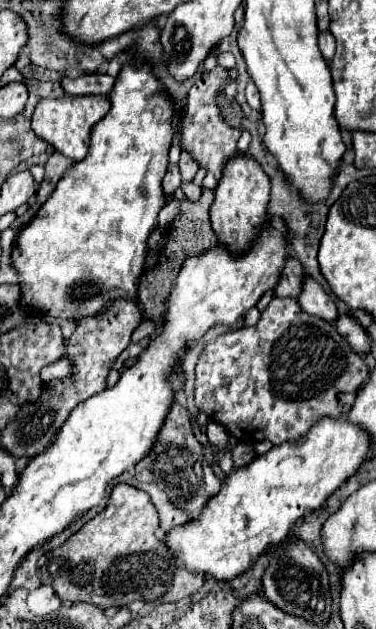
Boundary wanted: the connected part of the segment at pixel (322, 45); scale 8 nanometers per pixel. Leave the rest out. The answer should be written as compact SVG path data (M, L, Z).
M319 31L319 49L321 49L321 55L325 57L325 61L329 63L335 53L335 41L329 31Z

